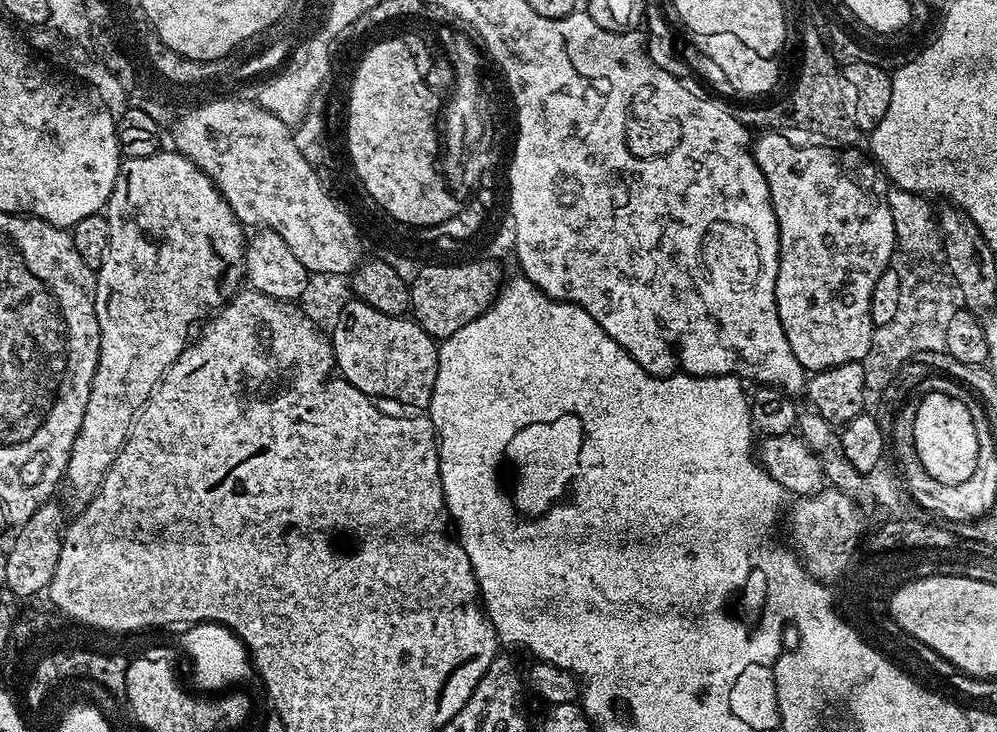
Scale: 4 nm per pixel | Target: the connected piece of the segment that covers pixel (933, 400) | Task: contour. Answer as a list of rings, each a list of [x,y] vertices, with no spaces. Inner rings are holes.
[[[928,391],[919,397],[917,417],[914,418],[914,444],[917,446],[918,458],[926,473],[938,482],[960,483],[965,482],[970,474],[973,474],[978,461],[978,432],[974,428],[976,416],[956,396],[951,396],[951,391]]]

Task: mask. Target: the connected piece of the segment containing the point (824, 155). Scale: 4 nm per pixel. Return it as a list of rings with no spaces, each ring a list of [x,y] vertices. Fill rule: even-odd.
[[[768,130],[755,137],[752,145],[752,153],[758,162],[758,170],[762,170],[762,178],[766,178],[766,186],[770,186],[770,202],[774,206],[774,214],[778,222],[778,238],[780,239],[780,261],[778,262],[778,278],[776,279],[776,301],[778,302],[778,318],[782,322],[782,330],[786,330],[786,342],[790,342],[790,350],[794,350],[794,358],[809,373],[815,374],[843,364],[859,364],[866,358],[870,349],[874,325],[870,318],[870,302],[874,294],[874,286],[878,278],[893,263],[892,251],[897,251],[896,231],[894,230],[894,218],[888,209],[887,199],[875,196],[867,192],[856,180],[851,180],[844,173],[842,165],[836,161],[836,156],[828,148],[799,148],[791,144],[780,130]]]

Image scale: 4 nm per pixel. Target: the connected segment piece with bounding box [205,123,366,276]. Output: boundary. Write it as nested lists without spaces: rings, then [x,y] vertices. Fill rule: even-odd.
[[[276,123],[276,126],[270,126],[270,130],[254,130],[254,146],[252,138],[250,142],[244,138],[244,144],[240,144],[242,140],[238,138],[224,138],[222,166],[218,166],[218,162],[208,162],[210,166],[205,173],[214,182],[230,210],[234,210],[241,224],[253,224],[253,229],[279,234],[282,242],[290,246],[294,258],[302,262],[309,274],[321,272],[348,276],[361,263],[365,255],[363,252],[366,252],[365,245],[358,241],[344,215],[332,207],[332,203],[328,203],[315,176],[286,136],[288,133]],[[242,162],[250,164],[250,172],[248,168],[240,168]]]

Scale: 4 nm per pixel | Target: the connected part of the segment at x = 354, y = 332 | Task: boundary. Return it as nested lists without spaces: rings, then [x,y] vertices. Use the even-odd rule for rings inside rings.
[[[352,298],[346,306],[342,306],[342,314],[338,314],[338,322],[330,330],[330,339],[339,375],[355,388],[381,401],[397,400],[400,404],[409,404],[412,407],[409,409],[412,410],[427,409],[434,390],[434,378],[438,378],[440,349],[434,337],[422,330],[422,326],[417,324],[415,319],[407,315],[382,314],[382,310],[374,310],[374,306]]]

